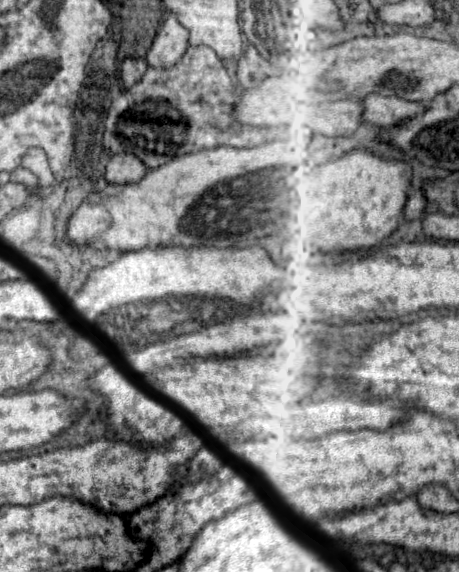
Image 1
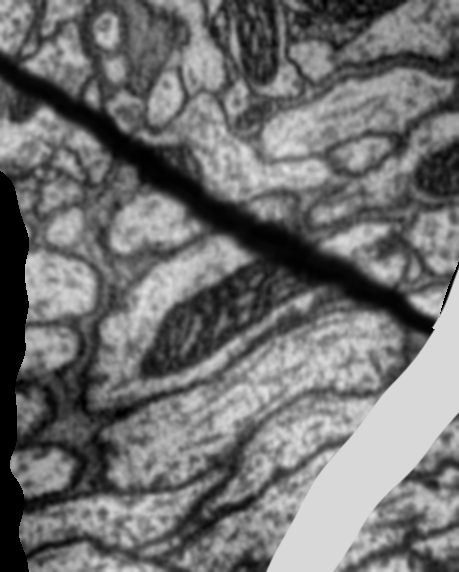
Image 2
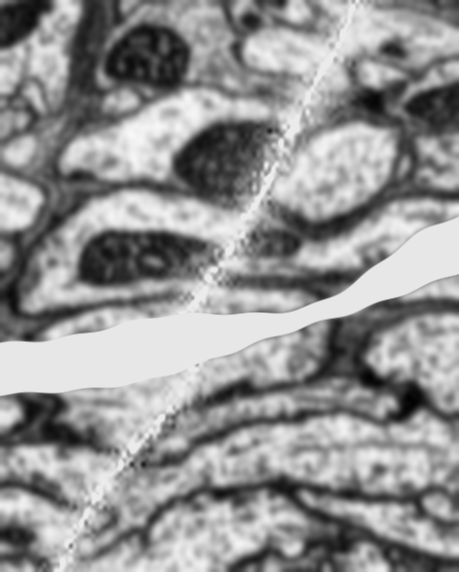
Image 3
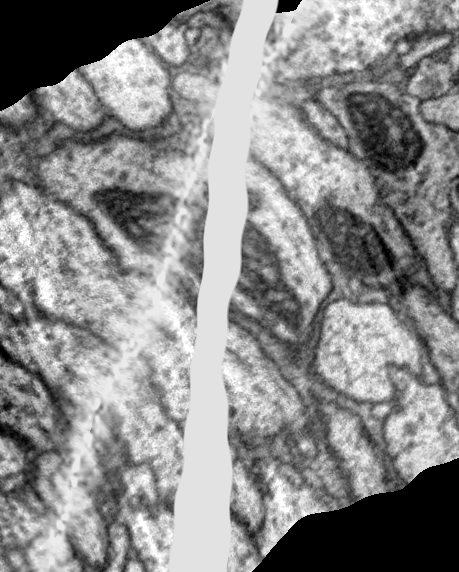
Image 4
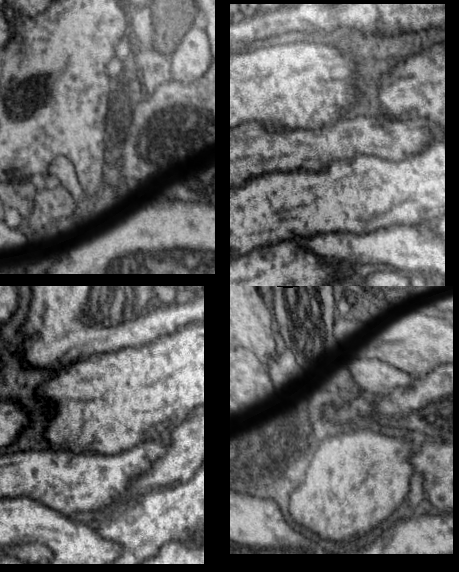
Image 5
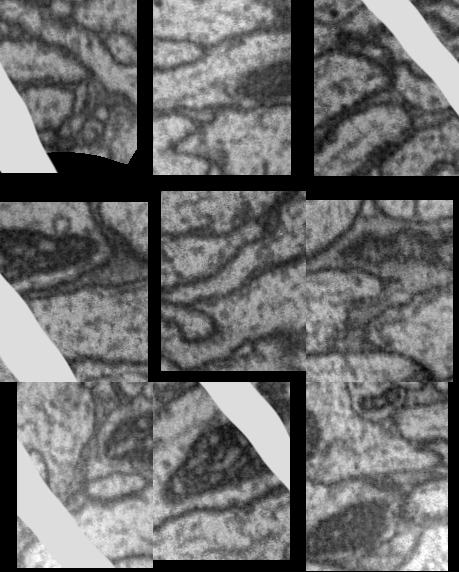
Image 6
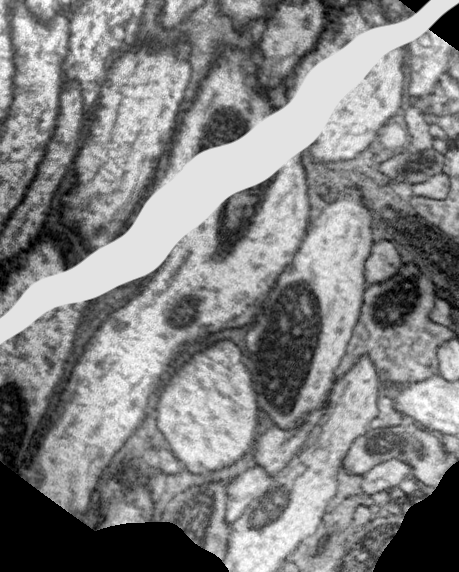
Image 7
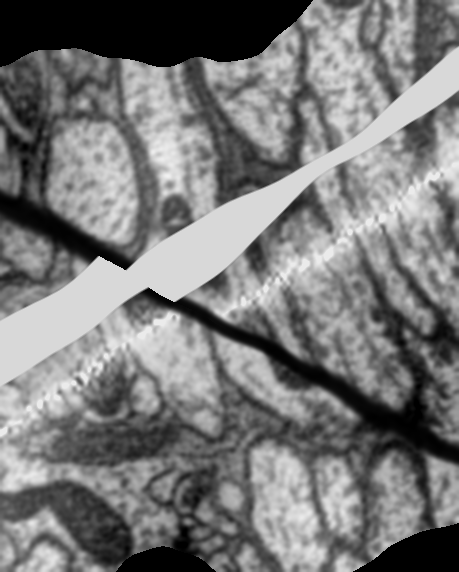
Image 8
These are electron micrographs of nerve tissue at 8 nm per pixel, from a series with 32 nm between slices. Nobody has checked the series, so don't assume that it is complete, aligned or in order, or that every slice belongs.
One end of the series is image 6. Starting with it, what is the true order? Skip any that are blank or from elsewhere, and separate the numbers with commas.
6, 4, 2, 5, 3, 1, 8, 7

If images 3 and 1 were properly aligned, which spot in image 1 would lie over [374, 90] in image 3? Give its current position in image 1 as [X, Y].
[377, 126]

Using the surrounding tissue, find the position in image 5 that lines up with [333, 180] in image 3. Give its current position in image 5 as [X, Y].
[348, 489]

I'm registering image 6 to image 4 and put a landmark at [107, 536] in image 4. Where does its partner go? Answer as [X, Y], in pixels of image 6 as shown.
[73, 51]

